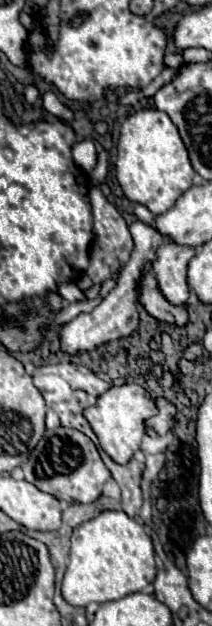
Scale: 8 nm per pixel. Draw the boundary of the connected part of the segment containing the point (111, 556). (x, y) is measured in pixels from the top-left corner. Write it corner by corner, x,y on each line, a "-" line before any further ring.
104,510
74,528
70,564
62,580
62,596
72,606
88,606
90,602
104,604
144,590
154,582
154,576
154,548
144,526
122,510

